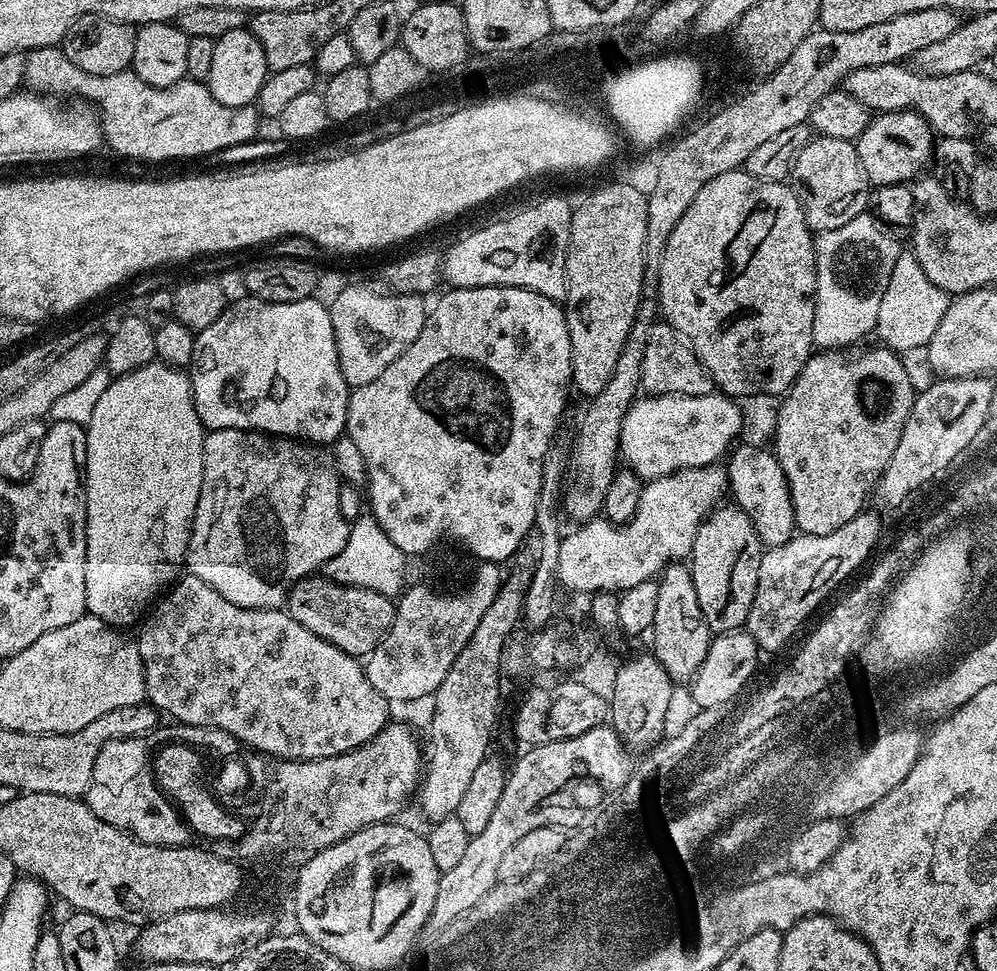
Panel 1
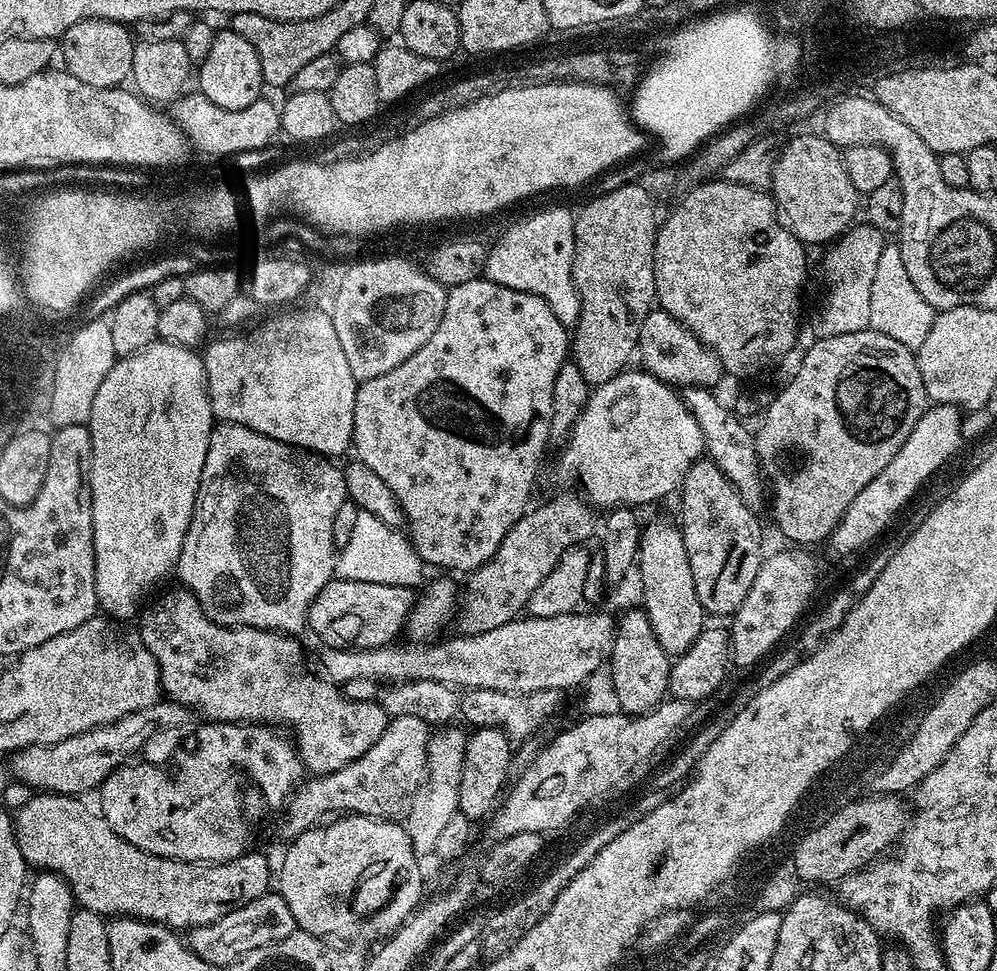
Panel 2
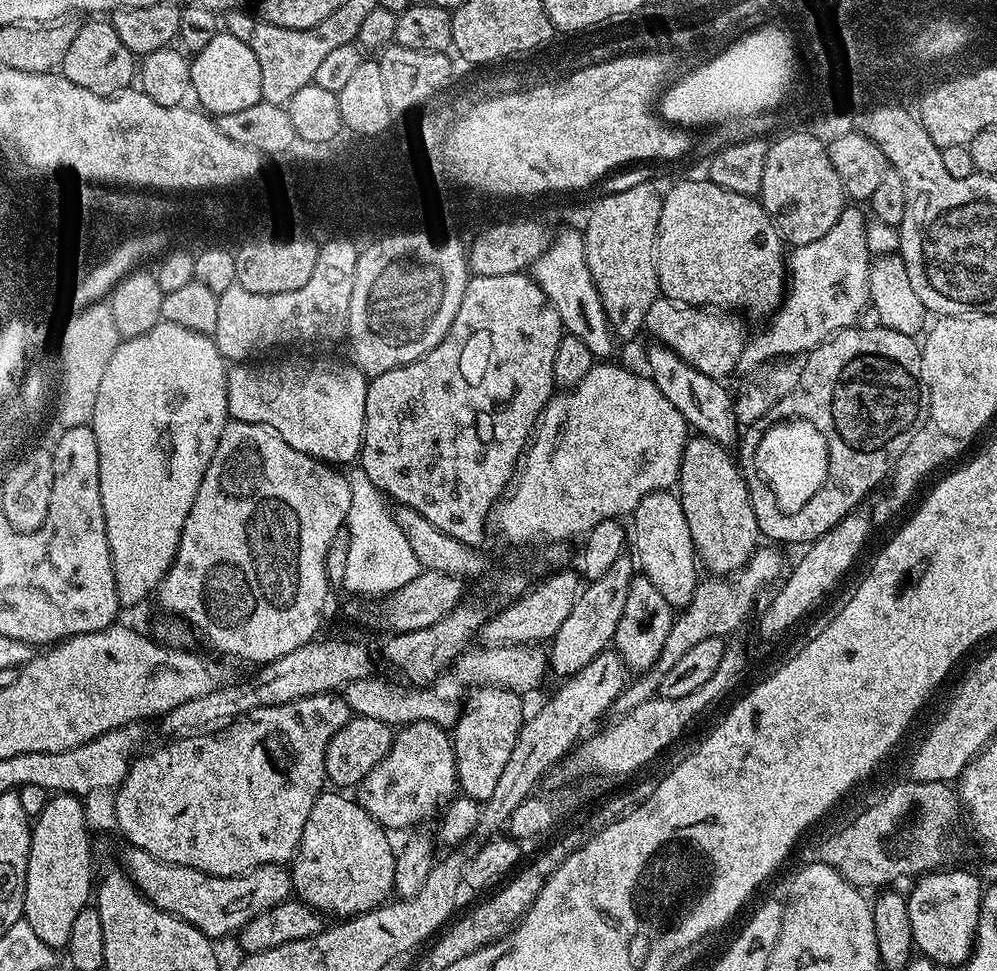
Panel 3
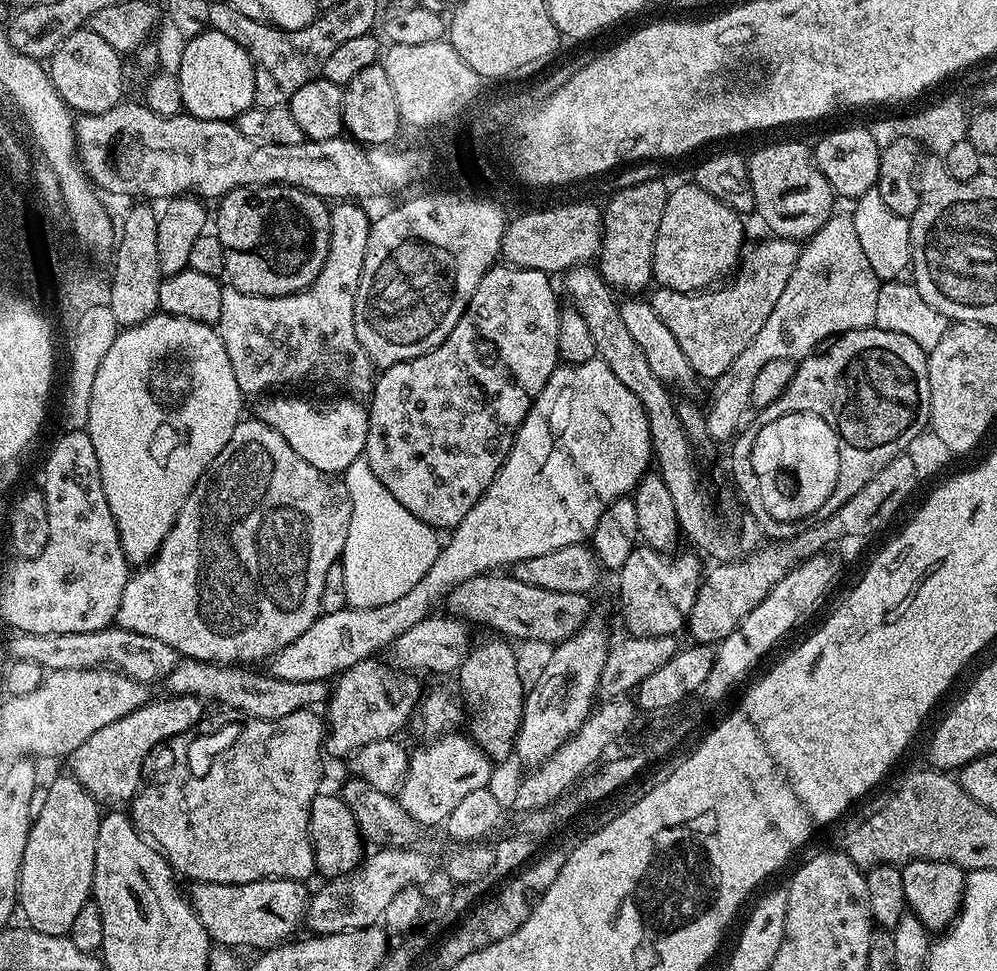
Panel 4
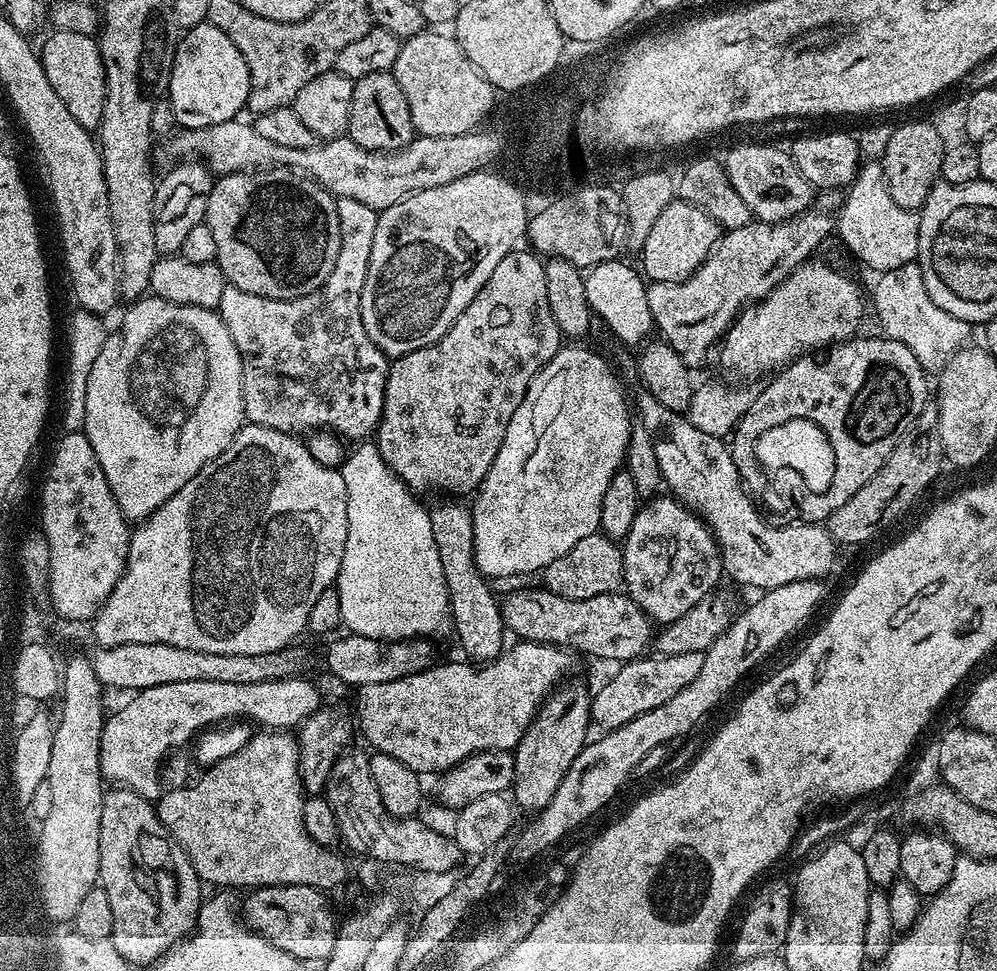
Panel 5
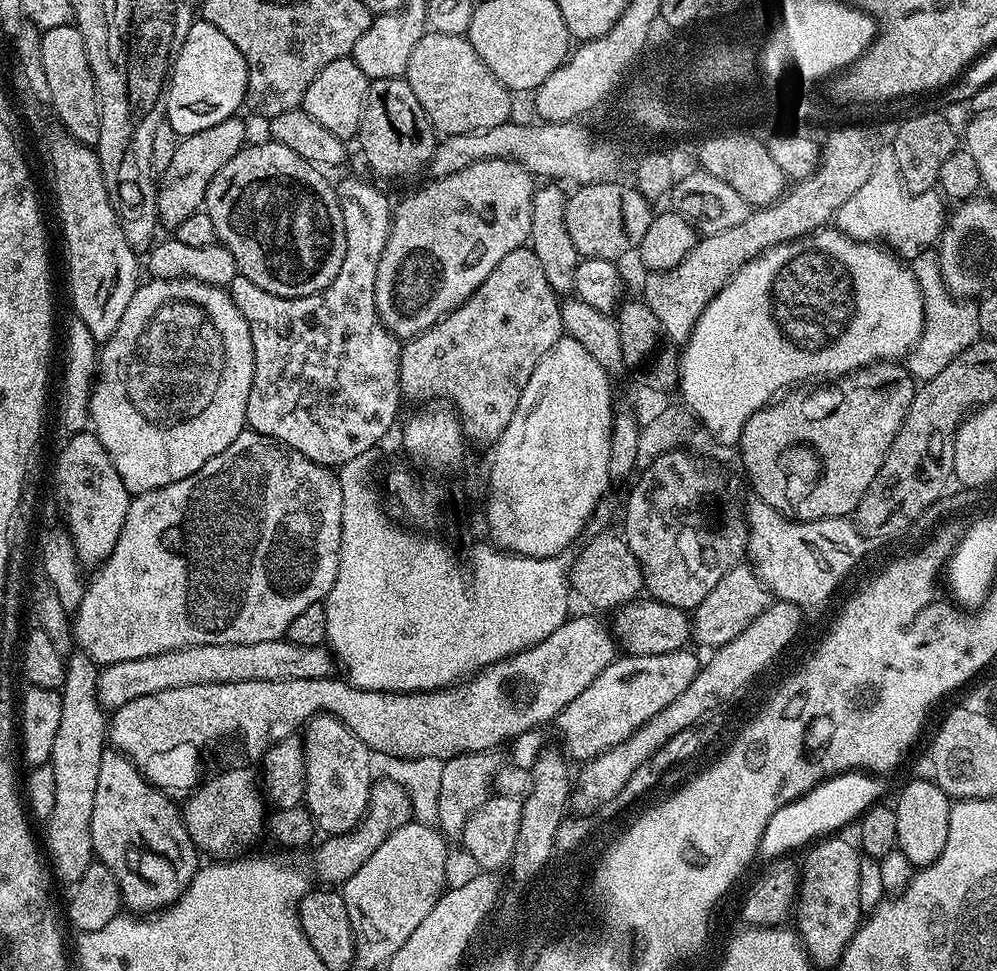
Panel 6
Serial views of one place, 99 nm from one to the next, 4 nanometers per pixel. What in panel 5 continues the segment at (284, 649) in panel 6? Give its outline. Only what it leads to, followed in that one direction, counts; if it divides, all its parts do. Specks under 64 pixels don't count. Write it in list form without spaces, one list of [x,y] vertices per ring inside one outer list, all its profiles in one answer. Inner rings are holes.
[[[344,634],[341,640],[336,640],[329,646],[324,660],[328,663],[329,670],[344,684],[359,686],[378,682],[394,682],[394,678],[421,672],[423,668],[433,663],[432,648],[428,644],[431,643],[424,638],[385,642],[355,634]]]

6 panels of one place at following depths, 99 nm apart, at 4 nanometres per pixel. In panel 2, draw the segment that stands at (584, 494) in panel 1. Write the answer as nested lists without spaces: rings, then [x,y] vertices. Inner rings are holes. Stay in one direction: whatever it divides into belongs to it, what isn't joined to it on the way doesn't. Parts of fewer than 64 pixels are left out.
[[[564,492],[541,508],[533,507],[502,538],[491,560],[467,577],[468,585],[462,588],[462,610],[454,617],[454,628],[459,635],[486,634],[486,630],[506,626],[506,622],[517,619],[527,609],[534,590],[554,570],[558,558],[566,550],[587,545],[595,532],[597,535],[597,513],[577,496]]]

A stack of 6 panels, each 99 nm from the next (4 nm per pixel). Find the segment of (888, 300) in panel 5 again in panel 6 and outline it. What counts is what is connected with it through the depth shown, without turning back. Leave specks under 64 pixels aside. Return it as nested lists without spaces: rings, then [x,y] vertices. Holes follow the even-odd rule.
[[[929,249],[910,260],[912,273],[919,284],[923,298],[923,330],[916,344],[906,357],[906,367],[909,375],[923,382],[948,366],[964,349],[968,349],[976,340],[981,339],[978,324],[978,304],[975,301],[962,301],[953,298],[944,287],[941,276],[939,253]]]

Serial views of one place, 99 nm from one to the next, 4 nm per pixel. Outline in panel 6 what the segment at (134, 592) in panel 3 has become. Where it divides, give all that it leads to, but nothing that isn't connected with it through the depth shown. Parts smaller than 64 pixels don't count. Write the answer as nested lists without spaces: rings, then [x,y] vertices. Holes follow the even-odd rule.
[[[149,279],[147,283],[137,287],[134,298],[130,298],[130,306],[126,306],[126,314],[122,314],[122,322],[118,322],[118,330],[114,330],[112,337],[103,341],[99,349],[88,411],[91,431],[95,432],[98,442],[102,442],[106,454],[110,454],[110,462],[114,462],[118,478],[122,478],[132,494],[158,490],[162,486],[170,486],[170,482],[182,482],[182,478],[190,478],[190,474],[202,470],[210,458],[222,454],[238,434],[246,431],[246,402],[250,402],[250,386],[254,382],[254,346],[250,342],[250,328],[246,326],[242,312],[234,306],[231,291],[197,280]]]

